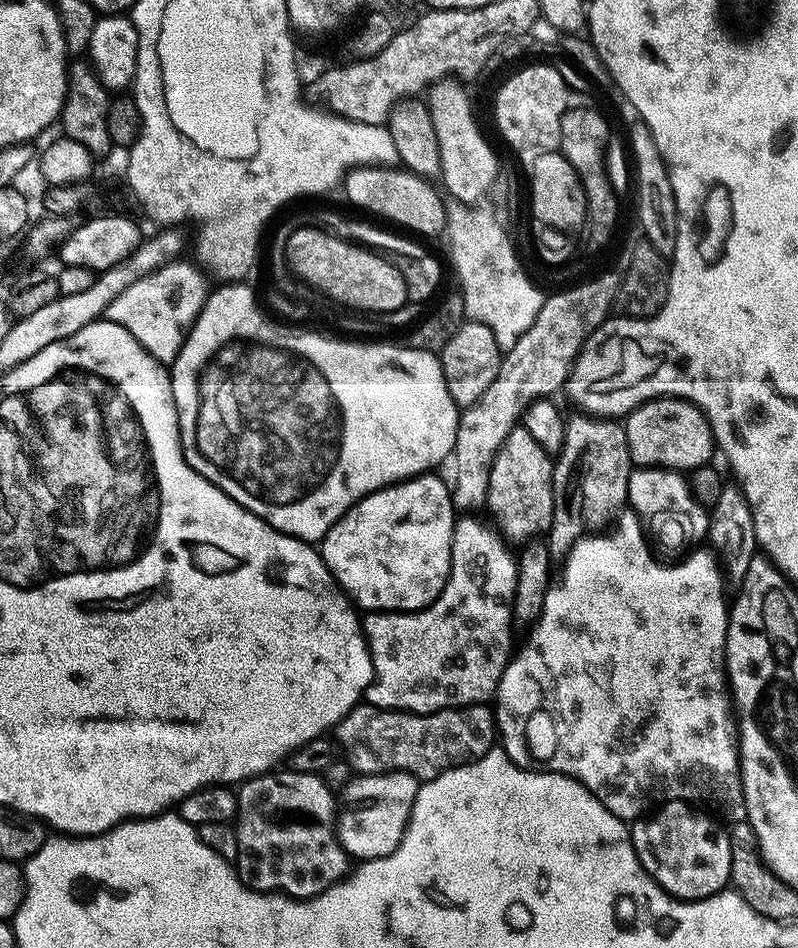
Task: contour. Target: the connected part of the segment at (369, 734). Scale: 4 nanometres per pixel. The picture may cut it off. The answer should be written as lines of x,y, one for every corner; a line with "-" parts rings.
361,702
351,708
334,729
334,740
357,773
382,772
385,769
408,772
417,780
433,780
446,768
457,768
482,758
497,743
496,718
487,703
467,704
461,708
443,708
437,712
397,712
395,708
379,708

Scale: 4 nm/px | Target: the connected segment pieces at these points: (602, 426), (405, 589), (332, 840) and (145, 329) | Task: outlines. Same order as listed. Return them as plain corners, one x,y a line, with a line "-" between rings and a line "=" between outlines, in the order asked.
576,414
567,421
568,429
564,446
555,457
552,470
554,482
554,514
552,524
546,533
548,553
553,558
567,557
568,552
583,536
599,533
615,521
618,513
628,503
628,487
633,470
630,450
626,442
626,430
623,423
612,418
597,418
587,414
=
436,474
414,476
411,480
402,480
399,484
390,484
386,488
362,498
354,506
350,506
350,510
346,510
346,514
342,514
342,518
338,518
338,522
334,522
334,526
330,526
330,530
324,535
324,539
319,541
318,551
328,569
331,570
332,577
339,582
349,600
357,609
374,612
419,612
421,608
424,608
430,602
434,602
434,598
438,598
438,594
442,594
442,590
446,586
452,565
452,535
457,519
458,512
452,506
452,493
447,483
444,481
443,484
436,477
=
273,770
262,776
251,776
239,785
234,821
237,834
234,867
240,874
241,882
256,892
283,892
297,898
317,896
343,879
350,870
350,857
336,836
338,800
333,789
326,786
323,775
280,771
=
182,261
164,264
157,272
132,283
108,305
104,315
105,319
130,330
141,346
165,366
176,360
188,329
207,300
205,273
193,263

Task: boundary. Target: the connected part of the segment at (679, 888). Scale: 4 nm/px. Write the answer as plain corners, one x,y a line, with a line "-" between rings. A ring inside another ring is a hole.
669,800
668,803
659,805
651,814
645,814
640,819
631,821
630,831
632,845
642,866
655,878
658,886
665,888
677,900
705,900
707,896
725,891
732,878
729,829
723,828
723,826
725,827
715,815
709,814
699,807
683,800

